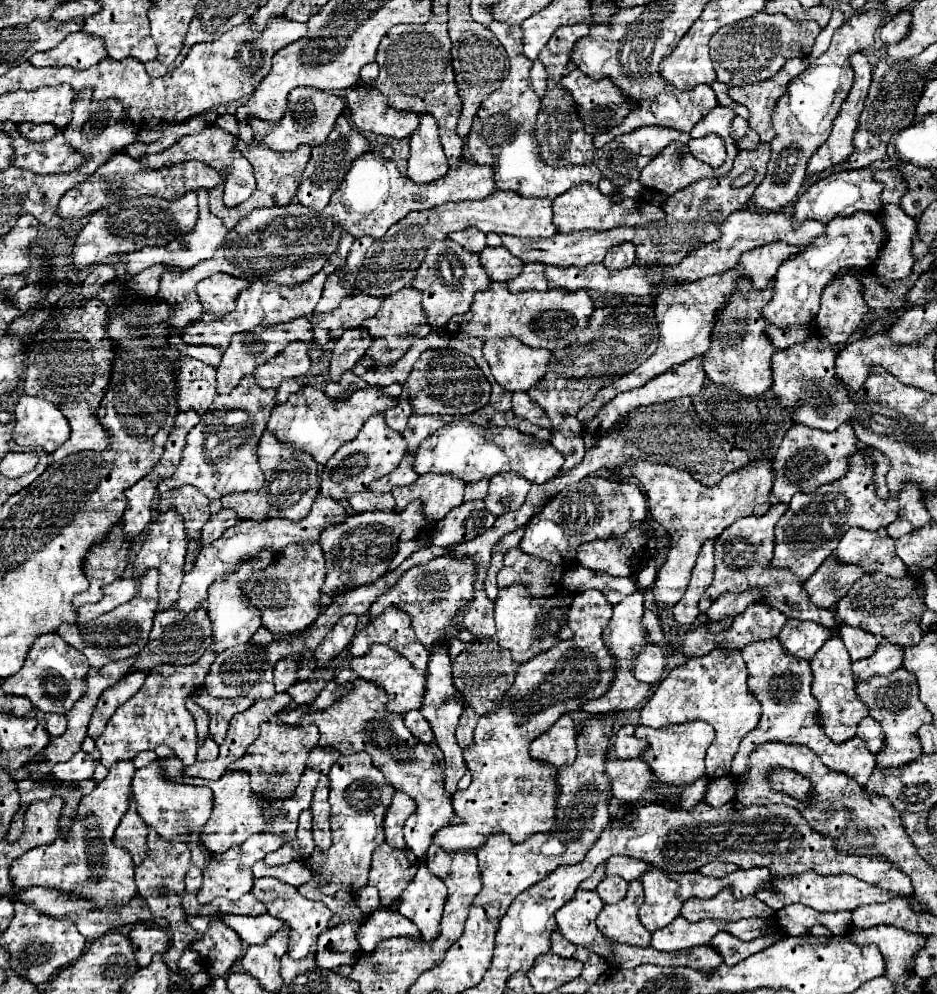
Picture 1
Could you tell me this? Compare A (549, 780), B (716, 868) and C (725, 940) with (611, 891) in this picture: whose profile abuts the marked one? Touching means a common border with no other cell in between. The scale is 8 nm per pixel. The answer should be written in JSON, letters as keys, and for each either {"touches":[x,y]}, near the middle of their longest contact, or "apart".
{"A":"apart","B":"apart","C":"apart"}

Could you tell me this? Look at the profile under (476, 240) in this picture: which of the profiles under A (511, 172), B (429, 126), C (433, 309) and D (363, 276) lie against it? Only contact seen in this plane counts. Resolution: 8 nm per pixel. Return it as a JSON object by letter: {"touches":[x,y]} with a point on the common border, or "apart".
{"A":"apart","B":"apart","C":{"touches":[462,246]},"D":{"touches":[466,228]}}

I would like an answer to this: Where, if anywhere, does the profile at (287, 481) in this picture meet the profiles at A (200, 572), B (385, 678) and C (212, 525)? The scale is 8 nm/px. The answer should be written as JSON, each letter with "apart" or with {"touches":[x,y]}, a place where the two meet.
{"A":{"touches":[283,517]},"B":"apart","C":{"touches":[234,511]}}

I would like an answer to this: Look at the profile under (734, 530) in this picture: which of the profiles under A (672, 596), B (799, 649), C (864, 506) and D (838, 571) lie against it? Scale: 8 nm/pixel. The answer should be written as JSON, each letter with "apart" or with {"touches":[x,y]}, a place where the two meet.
{"A":{"touches":[744,516]},"B":{"touches":[812,621]},"C":{"touches":[774,548]},"D":{"touches":[813,602]}}

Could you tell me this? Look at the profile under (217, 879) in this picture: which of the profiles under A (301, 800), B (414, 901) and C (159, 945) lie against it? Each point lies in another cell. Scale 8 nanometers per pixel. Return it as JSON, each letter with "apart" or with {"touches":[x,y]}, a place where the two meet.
{"A":{"touches":[225,851]},"B":"apart","C":"apart"}

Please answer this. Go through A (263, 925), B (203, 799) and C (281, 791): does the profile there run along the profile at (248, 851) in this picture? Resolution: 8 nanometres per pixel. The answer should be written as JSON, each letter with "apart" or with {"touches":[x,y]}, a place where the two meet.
{"A":"apart","B":"apart","C":"apart"}

